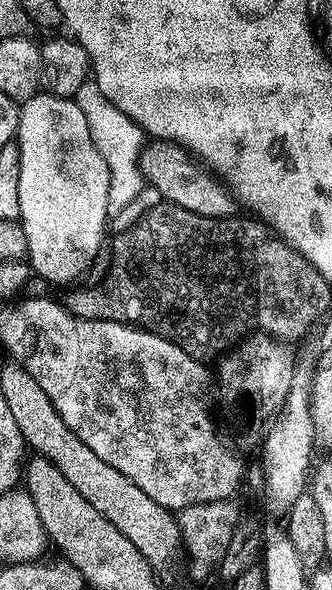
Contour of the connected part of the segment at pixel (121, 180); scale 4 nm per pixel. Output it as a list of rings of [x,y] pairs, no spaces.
[[[93,79],[77,90],[73,100],[85,114],[85,123],[89,123],[89,135],[93,135],[93,143],[97,143],[97,151],[101,151],[101,159],[105,159],[105,167],[109,167],[109,195],[105,205],[111,209],[123,209],[142,189],[145,189],[143,173],[139,170],[139,153],[145,144],[143,129],[125,111],[121,111],[105,95],[101,95],[101,87]]]

